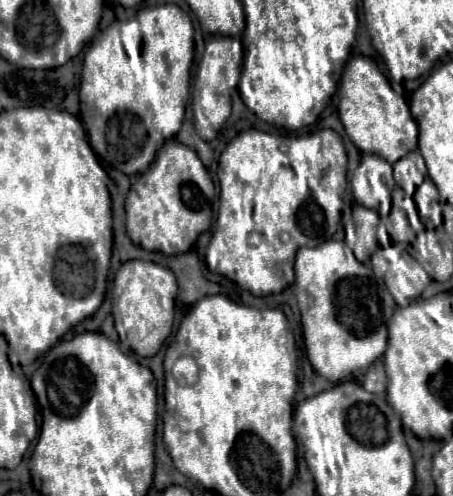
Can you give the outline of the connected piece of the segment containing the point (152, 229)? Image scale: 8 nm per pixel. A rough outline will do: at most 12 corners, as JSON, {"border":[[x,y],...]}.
{"border":[[167,140],[125,198],[127,234],[187,252],[215,196],[199,156]]}

